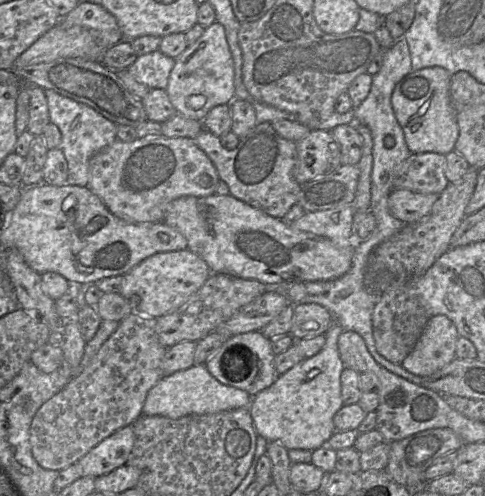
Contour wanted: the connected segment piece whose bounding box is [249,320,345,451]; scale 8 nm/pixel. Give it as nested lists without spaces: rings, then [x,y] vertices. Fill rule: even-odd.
[[[333,320],[325,333],[325,344],[316,355],[303,359],[270,387],[252,396],[249,410],[259,436],[280,443],[287,450],[314,451],[326,445],[336,431],[334,415],[344,406],[340,378],[345,366],[337,345],[342,332],[340,324]]]

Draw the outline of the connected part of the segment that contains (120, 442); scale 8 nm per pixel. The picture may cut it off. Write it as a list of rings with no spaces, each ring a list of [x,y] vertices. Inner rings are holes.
[[[132,424],[113,432],[78,461],[82,467],[82,476],[99,477],[125,465],[134,441]]]

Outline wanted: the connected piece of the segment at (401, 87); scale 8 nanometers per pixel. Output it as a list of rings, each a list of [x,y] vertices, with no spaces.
[[[434,66],[413,71],[395,85],[391,105],[412,154],[433,152],[446,155],[454,150],[459,128],[451,103],[450,82],[451,74]]]

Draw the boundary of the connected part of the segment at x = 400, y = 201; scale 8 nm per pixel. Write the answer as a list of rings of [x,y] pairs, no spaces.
[[[395,189],[388,197],[390,213],[405,224],[427,216],[439,194],[421,194],[407,189]]]

